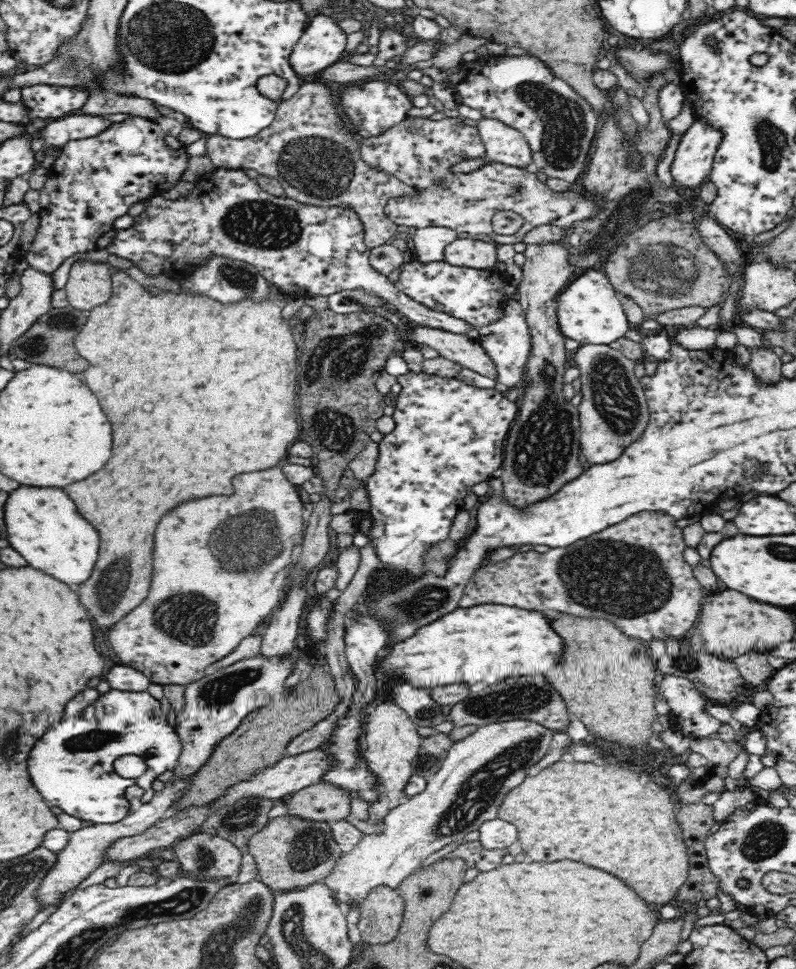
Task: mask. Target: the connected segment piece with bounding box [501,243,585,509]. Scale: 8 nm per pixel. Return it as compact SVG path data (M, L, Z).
M561 243L528 245L523 254L526 261L517 286L517 301L525 310L533 342L525 366L525 381L529 385L505 438L504 471L501 474L504 501L514 509L524 509L556 494L557 490L585 471L578 459L581 453L579 407L564 399L562 390L562 378L569 362L564 347L565 336L557 318L557 297L573 274L569 254Z

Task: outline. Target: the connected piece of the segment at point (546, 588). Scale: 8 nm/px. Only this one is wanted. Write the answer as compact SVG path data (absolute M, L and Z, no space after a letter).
M642 511L565 548L550 549L544 554L515 553L504 562L477 569L466 584L459 607L501 603L538 612L570 612L574 616L584 618L606 618L614 622L626 636L638 638L646 643L654 638L664 640L668 636L678 639L696 624L707 592L694 577L692 566L684 560L686 544L683 540L683 530L676 528L674 524L674 517L670 515L664 515L660 511Z

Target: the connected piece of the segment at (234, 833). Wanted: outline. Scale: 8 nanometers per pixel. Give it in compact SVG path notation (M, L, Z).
M244 796L238 802L223 805L216 811L212 812L200 826L196 828L196 832L215 834L221 836L230 842L233 842L242 853L242 862L240 870L235 877L237 882L250 882L258 878L258 867L256 859L249 853L248 845L250 837L254 836L258 830L264 828L268 822L268 812L274 808L275 799L264 798L263 796Z

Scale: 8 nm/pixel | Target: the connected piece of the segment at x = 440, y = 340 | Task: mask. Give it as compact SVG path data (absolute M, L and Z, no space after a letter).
M420 325L412 332L411 343L422 344L422 346L426 344L436 349L439 356L461 364L463 368L494 380L498 379L494 361L482 348L477 338Z

